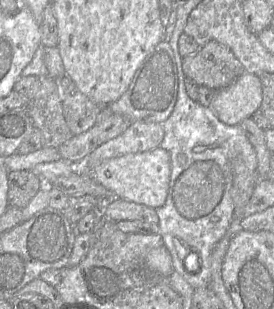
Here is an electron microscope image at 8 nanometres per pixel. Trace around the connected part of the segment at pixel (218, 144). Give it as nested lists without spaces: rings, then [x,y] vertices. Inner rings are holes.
[[[178,71],[178,96],[169,118],[162,124],[164,138],[160,147],[170,154],[171,173],[165,204],[155,208],[159,217],[157,232],[164,246],[170,252],[174,271],[177,271],[193,288],[210,287],[211,256],[217,243],[228,232],[234,219],[234,203],[231,197],[233,186],[233,161],[242,161],[251,172],[257,172],[258,162],[255,148],[240,125],[227,125],[213,112],[211,107],[192,100],[185,87],[185,75]],[[190,250],[196,250],[202,260],[200,272],[191,273],[184,266],[184,259]]]

